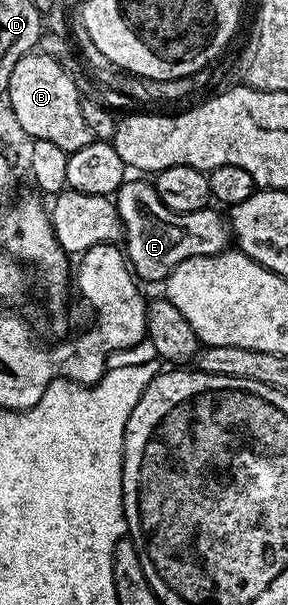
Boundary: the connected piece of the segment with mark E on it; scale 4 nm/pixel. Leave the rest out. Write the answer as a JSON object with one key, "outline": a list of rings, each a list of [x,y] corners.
{"outline":[[[127,179],[117,189],[115,194],[117,214],[123,230],[123,252],[136,276],[142,282],[164,282],[170,271],[183,259],[199,255],[216,255],[226,252],[231,241],[231,231],[226,220],[216,213],[216,208],[210,207],[176,213],[171,211],[159,199],[156,188],[145,181]]]}

